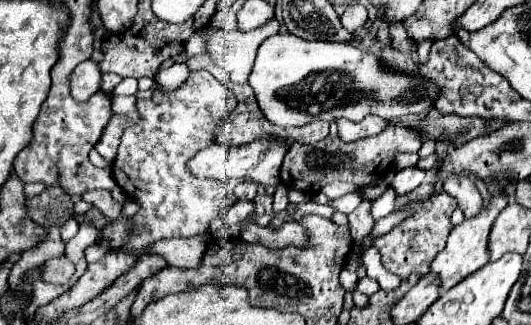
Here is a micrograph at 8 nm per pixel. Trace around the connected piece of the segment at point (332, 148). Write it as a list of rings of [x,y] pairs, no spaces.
[[[331,124],[331,134],[315,144],[293,144],[283,160],[281,166],[281,182],[287,188],[301,190],[305,194],[317,194],[325,184],[335,182],[335,180],[351,180],[357,184],[367,184],[375,178],[383,178],[383,172],[387,172],[387,166],[395,160],[397,154],[401,152],[419,152],[421,144],[415,140],[415,132],[409,128],[399,128],[399,126],[387,126],[387,132],[381,136],[373,136],[367,140],[359,140],[355,144],[343,144],[337,136],[335,124]]]

